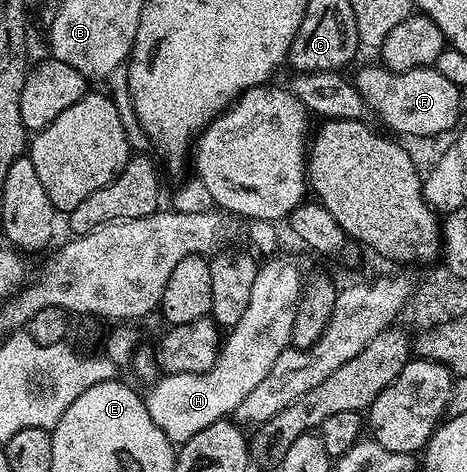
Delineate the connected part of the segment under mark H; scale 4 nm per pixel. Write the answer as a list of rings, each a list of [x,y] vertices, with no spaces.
[[[270,256],[259,265],[256,272],[256,280],[252,284],[252,293],[248,296],[248,308],[244,308],[244,316],[235,326],[229,327],[227,336],[221,343],[218,358],[212,368],[203,374],[168,374],[159,377],[150,387],[150,391],[145,391],[146,407],[148,416],[152,416],[156,428],[168,436],[168,440],[175,444],[187,442],[196,432],[204,432],[208,424],[216,424],[223,421],[227,416],[233,415],[238,406],[272,372],[272,364],[290,345],[290,333],[294,323],[294,311],[298,309],[298,299],[302,297],[302,287],[304,277],[298,271],[298,266],[290,258],[278,258],[279,256]]]

